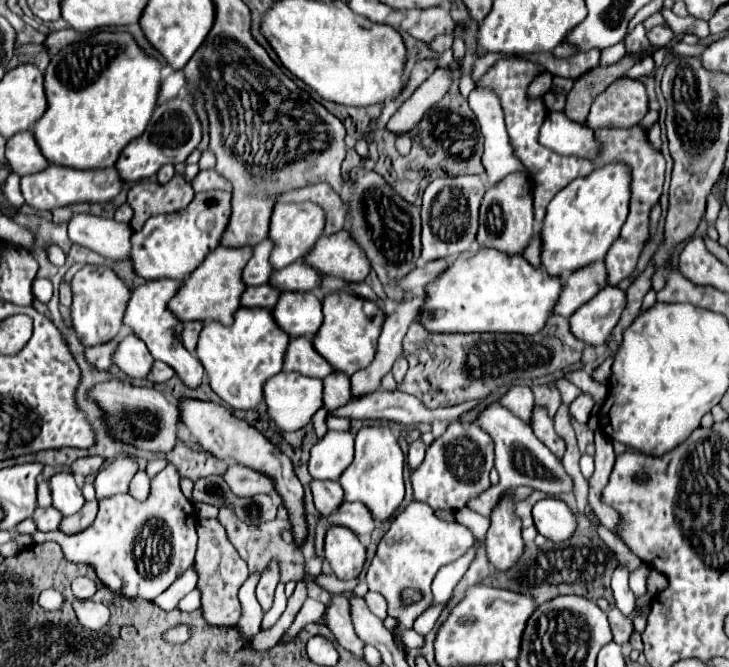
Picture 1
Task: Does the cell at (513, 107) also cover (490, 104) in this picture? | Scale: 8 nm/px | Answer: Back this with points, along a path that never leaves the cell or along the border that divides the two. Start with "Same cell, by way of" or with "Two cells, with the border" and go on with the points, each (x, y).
Two cells, with the border (476, 88), (491, 88), (500, 97), (513, 155), (522, 163), (524, 171)

